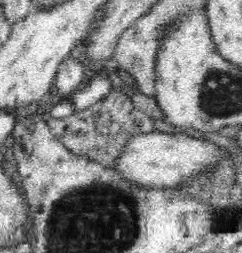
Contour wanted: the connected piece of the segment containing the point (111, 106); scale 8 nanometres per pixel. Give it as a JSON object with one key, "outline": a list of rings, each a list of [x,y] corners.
{"outline":[[[114,87],[108,96],[88,110],[74,112],[59,120],[52,118],[46,120],[56,140],[59,140],[72,154],[86,155],[109,169],[120,166],[120,160],[123,159],[124,152],[127,152],[128,144],[136,136],[152,134],[158,130],[154,117],[148,116],[134,106],[132,95],[120,87]]]}

